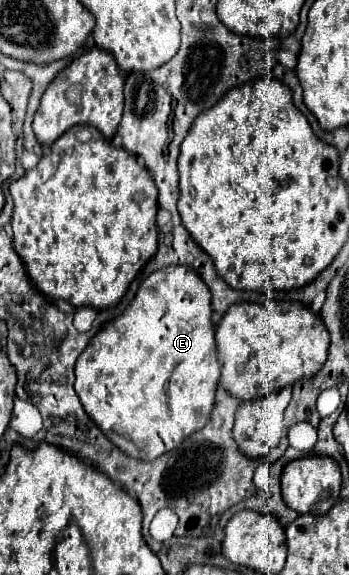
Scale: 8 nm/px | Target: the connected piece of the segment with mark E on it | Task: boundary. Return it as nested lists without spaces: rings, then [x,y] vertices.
[[[167,266],[145,278],[131,306],[93,336],[89,346],[79,354],[75,364],[75,392],[87,416],[127,456],[155,460],[209,422],[221,374],[211,314],[209,288],[201,282],[201,276],[189,270],[189,266]]]

